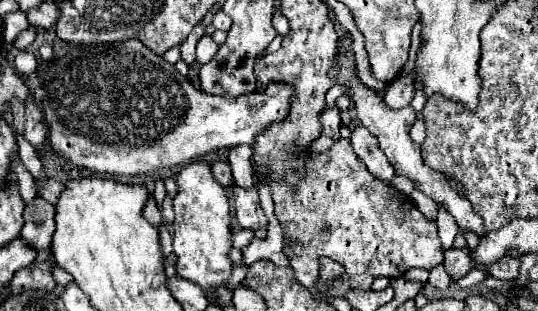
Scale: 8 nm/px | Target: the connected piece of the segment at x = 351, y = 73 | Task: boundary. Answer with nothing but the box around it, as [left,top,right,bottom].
[332,32,484,236]

